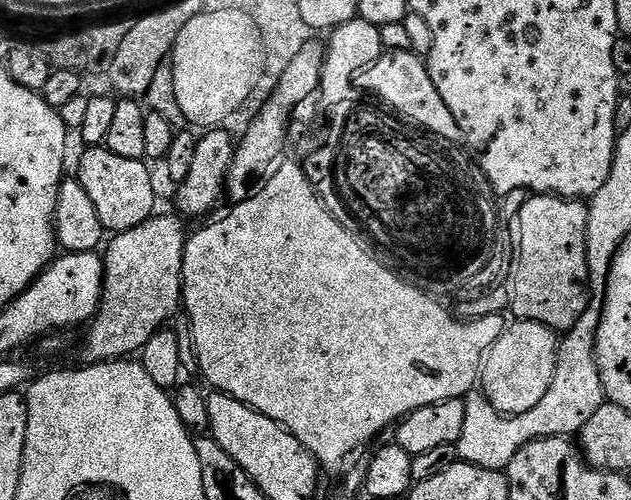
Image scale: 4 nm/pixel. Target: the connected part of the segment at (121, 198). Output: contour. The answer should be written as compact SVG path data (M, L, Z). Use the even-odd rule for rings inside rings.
M90 145L78 159L76 178L84 185L84 193L92 197L92 205L96 205L96 213L100 213L100 221L107 232L127 231L155 214L154 179L145 162L140 159L116 157L104 145Z

